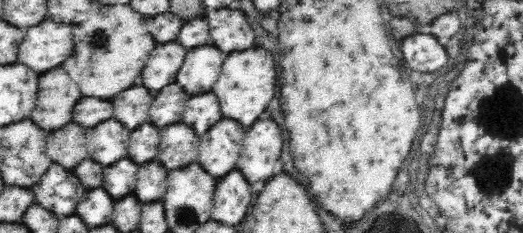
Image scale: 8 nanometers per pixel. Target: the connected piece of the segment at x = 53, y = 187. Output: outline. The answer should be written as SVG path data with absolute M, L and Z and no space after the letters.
M53 164L47 169L41 182L31 190L35 194L35 200L43 208L47 208L59 216L71 216L71 214L75 214L79 200L77 198L73 200L63 190L73 190L75 184L79 184L79 180L71 172L67 172L59 164Z

